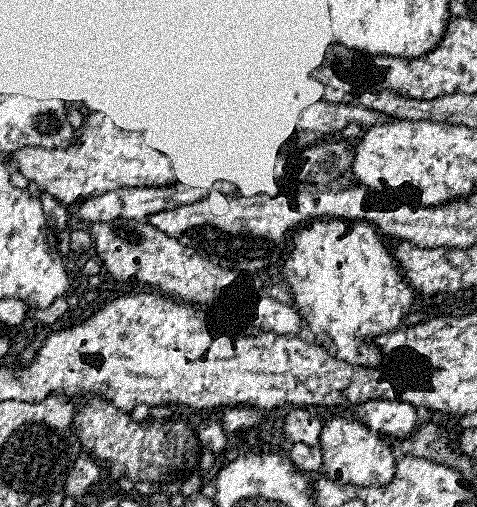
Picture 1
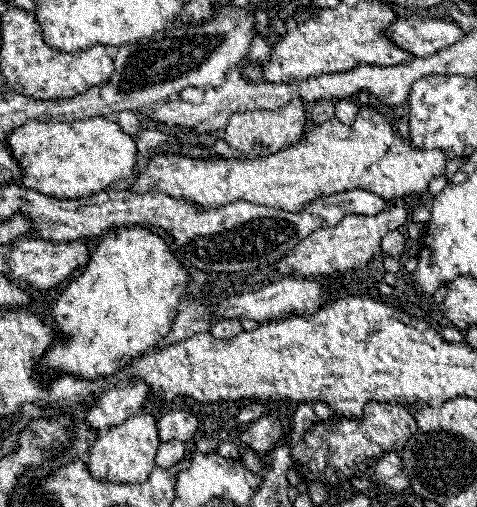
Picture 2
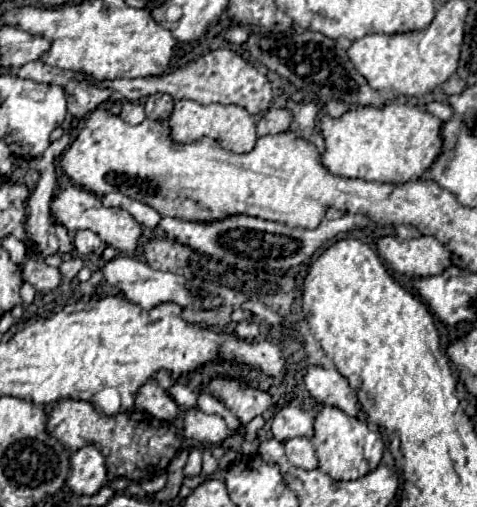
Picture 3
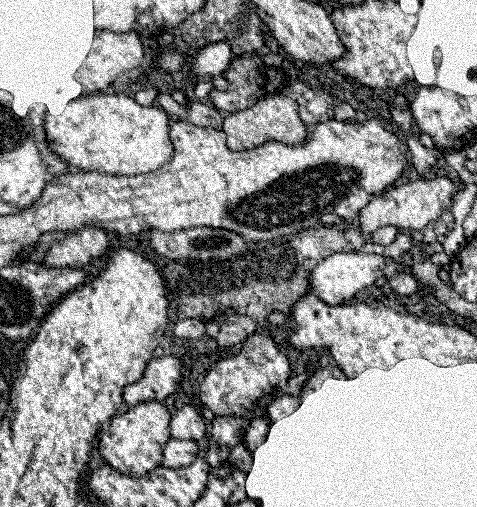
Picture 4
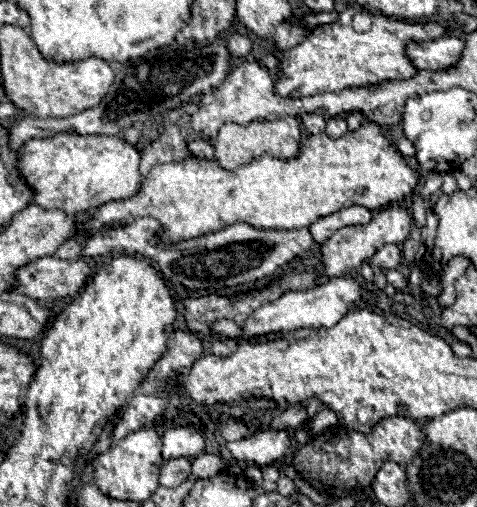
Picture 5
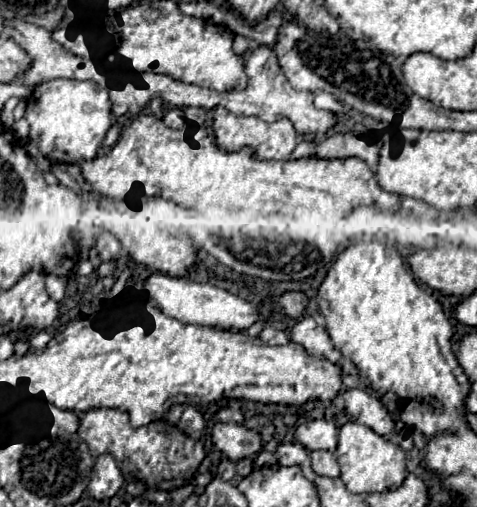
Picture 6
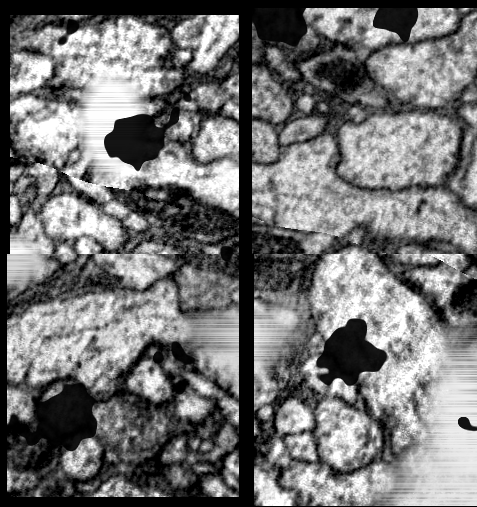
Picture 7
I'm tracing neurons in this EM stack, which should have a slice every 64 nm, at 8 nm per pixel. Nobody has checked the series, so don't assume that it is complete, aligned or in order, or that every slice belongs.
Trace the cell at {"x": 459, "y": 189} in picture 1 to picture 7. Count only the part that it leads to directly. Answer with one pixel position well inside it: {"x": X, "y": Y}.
{"x": 417, "y": 148}

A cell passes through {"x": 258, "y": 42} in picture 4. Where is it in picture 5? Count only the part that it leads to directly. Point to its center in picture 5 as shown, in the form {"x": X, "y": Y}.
{"x": 213, "y": 12}

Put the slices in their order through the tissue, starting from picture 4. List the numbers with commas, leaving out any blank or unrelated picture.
4, 7, 3, 5, 6, 2, 1

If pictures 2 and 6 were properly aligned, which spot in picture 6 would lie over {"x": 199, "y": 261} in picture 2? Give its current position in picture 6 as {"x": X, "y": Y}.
{"x": 301, "y": 270}

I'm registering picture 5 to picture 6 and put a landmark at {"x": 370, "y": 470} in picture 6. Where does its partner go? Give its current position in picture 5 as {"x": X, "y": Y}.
{"x": 126, "y": 479}

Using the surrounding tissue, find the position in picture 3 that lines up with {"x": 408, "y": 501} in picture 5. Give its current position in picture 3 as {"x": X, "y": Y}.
{"x": 70, "y": 488}

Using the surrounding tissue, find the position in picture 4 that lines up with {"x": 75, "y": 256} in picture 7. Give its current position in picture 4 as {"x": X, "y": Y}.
{"x": 396, "y": 271}

